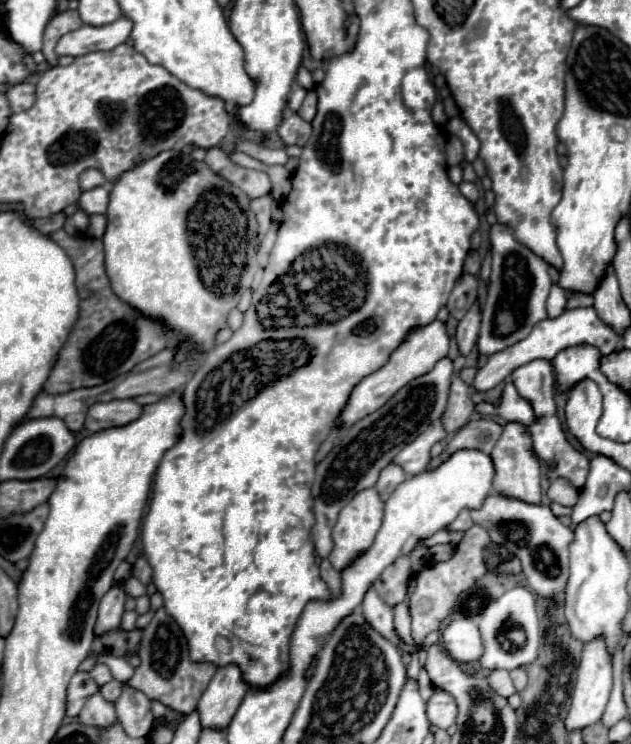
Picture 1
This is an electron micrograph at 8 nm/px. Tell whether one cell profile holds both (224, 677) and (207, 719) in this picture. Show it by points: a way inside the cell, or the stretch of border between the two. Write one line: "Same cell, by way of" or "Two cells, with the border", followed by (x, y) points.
Same cell, by way of (221, 700)

